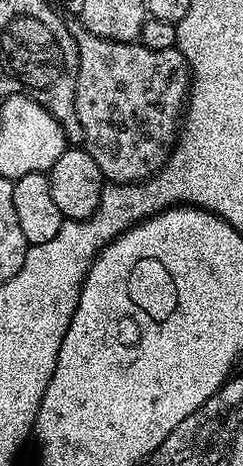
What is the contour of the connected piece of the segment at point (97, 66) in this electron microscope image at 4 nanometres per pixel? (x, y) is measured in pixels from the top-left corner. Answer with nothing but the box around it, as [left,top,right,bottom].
[71,23,190,185]

